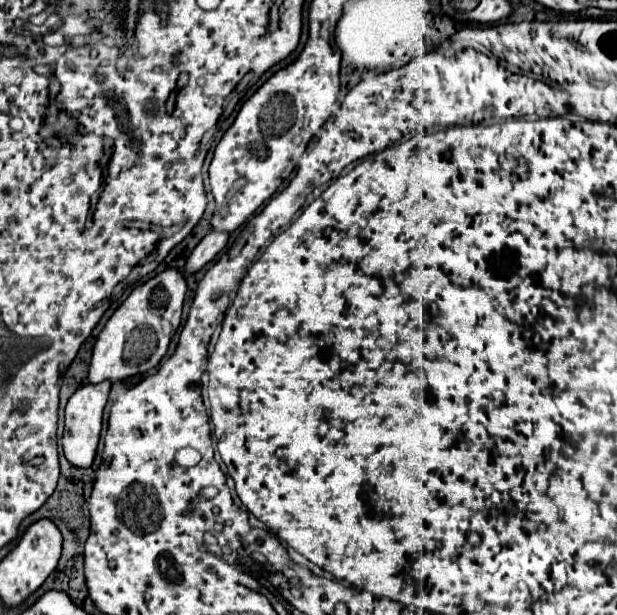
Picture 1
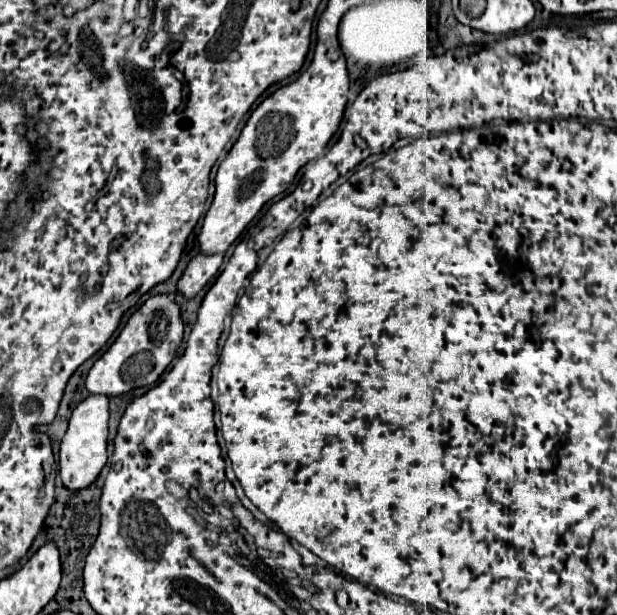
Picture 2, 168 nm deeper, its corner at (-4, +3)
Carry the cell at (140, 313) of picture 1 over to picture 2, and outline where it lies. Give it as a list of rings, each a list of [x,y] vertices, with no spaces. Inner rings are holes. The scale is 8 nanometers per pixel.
[[[168,293],[152,295],[128,317],[126,325],[122,327],[114,343],[92,365],[86,377],[86,389],[90,393],[104,393],[112,397],[136,387],[152,385],[176,357],[176,349],[182,343],[182,333],[184,323],[180,317],[178,303]]]

